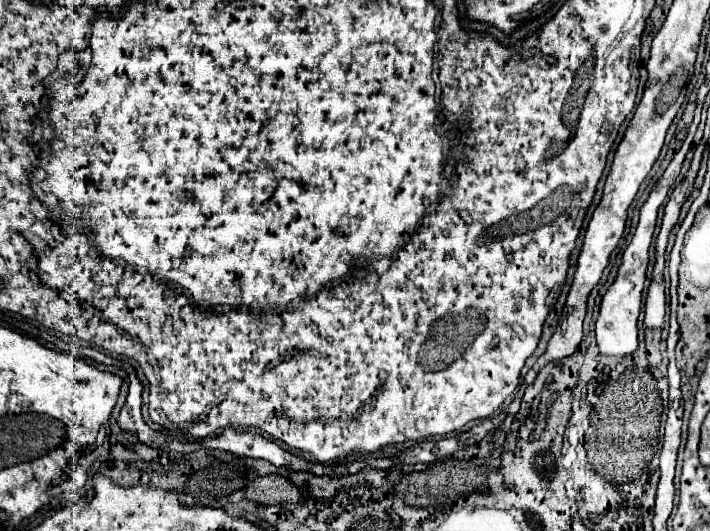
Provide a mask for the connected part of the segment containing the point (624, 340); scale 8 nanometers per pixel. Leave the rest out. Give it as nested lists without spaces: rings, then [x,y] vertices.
[[[680,149],[672,157],[672,161],[666,167],[664,175],[656,181],[656,185],[654,185],[648,201],[642,205],[636,233],[634,233],[630,245],[624,251],[624,257],[622,257],[622,265],[618,269],[618,275],[616,275],[614,283],[608,287],[606,295],[602,297],[600,313],[598,313],[598,319],[596,319],[596,341],[598,341],[598,349],[600,349],[602,355],[608,355],[608,357],[626,357],[626,355],[632,355],[638,349],[638,329],[636,329],[636,321],[638,321],[638,315],[640,315],[642,289],[644,289],[644,281],[646,281],[648,249],[650,249],[650,243],[652,243],[652,235],[654,235],[656,219],[658,219],[658,209],[664,203],[670,185],[680,175],[680,167],[682,167],[684,155],[686,155],[686,149]]]

